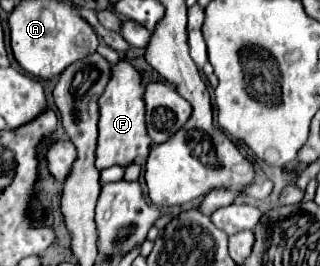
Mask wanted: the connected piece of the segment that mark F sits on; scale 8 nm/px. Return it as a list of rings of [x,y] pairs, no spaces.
[[[121,60],[113,66],[113,80],[109,80],[103,96],[99,98],[99,142],[95,152],[97,170],[111,166],[127,168],[135,162],[139,152],[147,152],[149,136],[145,126],[145,104],[143,104],[143,86],[139,72],[127,62]]]

